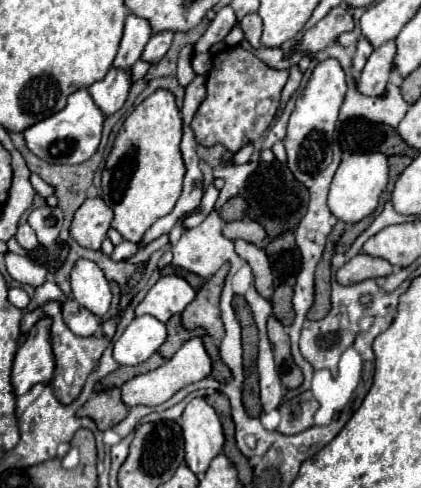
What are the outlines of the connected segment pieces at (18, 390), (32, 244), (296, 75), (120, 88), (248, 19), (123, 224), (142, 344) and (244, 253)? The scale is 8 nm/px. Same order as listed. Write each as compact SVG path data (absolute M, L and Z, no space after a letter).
M50 318L40 320L28 340L18 348L12 366L14 394L22 396L36 384L48 384L54 374L54 354L50 346Z
M20 224L20 226L18 226L16 240L18 240L18 244L20 244L24 250L34 250L34 248L38 246L36 234L34 234L34 230L30 228L30 224Z
M298 66L290 68L290 78L288 78L288 82L286 82L284 90L282 90L282 100L280 100L280 108L278 108L278 116L282 114L282 110L284 110L286 102L290 100L290 96L292 96L292 94L294 94L294 92L298 90L298 86L300 86L300 80L302 80L302 74L300 74Z
M110 68L100 82L88 88L88 92L94 98L94 102L104 110L104 114L114 114L124 106L130 86L132 86L132 70Z
M248 14L240 20L240 28L244 38L250 42L252 48L260 48L260 34L262 34L262 18L258 14Z
M156 90L124 120L102 172L102 200L112 208L112 228L116 228L124 240L140 242L144 232L158 218L170 214L180 198L186 174L180 140L182 118L170 90Z
M136 316L114 344L114 358L122 366L148 360L166 340L166 326L154 316Z
M236 240L236 252L240 258L244 258L250 264L254 278L256 278L258 294L270 300L274 286L272 286L272 270L270 270L270 262L268 262L266 252L246 240Z

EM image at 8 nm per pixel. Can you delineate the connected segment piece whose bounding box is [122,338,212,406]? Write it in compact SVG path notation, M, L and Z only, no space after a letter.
M192 338L188 340L170 360L166 360L160 368L156 370L150 370L146 374L140 374L132 380L128 380L124 386L122 386L122 402L126 406L138 406L138 404L144 404L144 406L158 406L162 402L166 402L168 398L172 398L178 390L182 390L184 386L192 384L192 382L198 382L202 378L206 378L212 370L212 364L210 364L210 358L206 354L206 348L202 344L202 338Z

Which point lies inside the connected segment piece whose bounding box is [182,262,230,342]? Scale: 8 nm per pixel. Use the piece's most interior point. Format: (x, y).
(204, 312)

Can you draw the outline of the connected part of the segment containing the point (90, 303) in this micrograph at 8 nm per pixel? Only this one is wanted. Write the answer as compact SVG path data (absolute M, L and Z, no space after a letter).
M78 260L72 268L70 280L74 300L98 318L102 318L112 302L112 290L108 288L104 272L90 260Z

